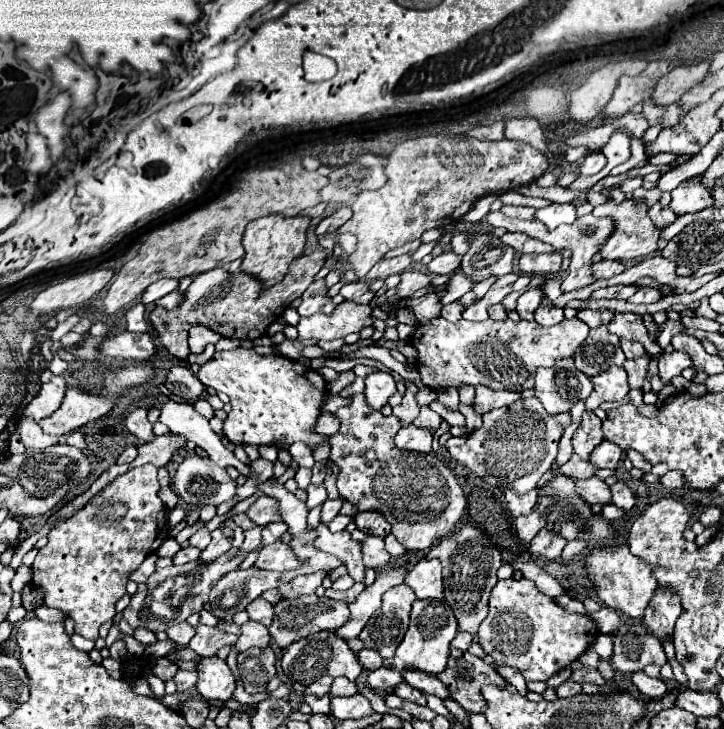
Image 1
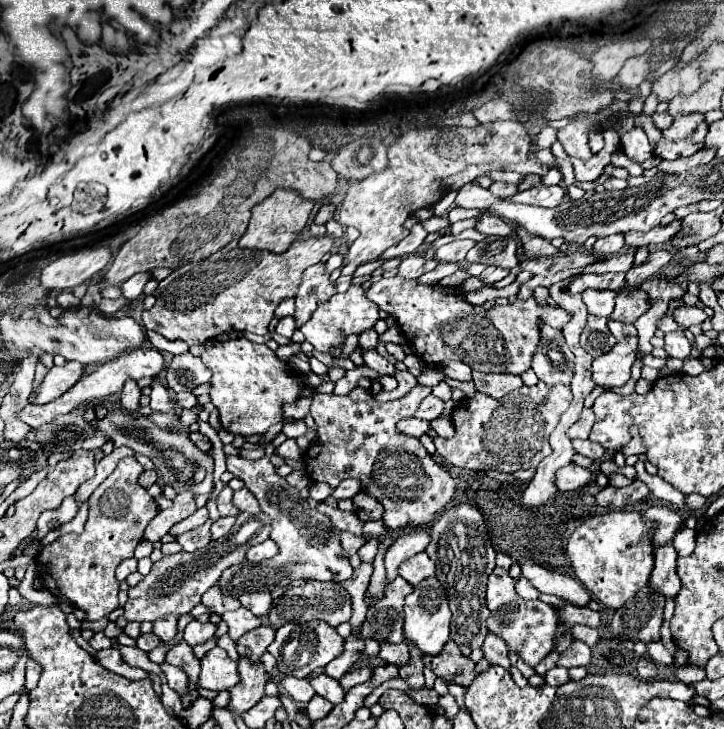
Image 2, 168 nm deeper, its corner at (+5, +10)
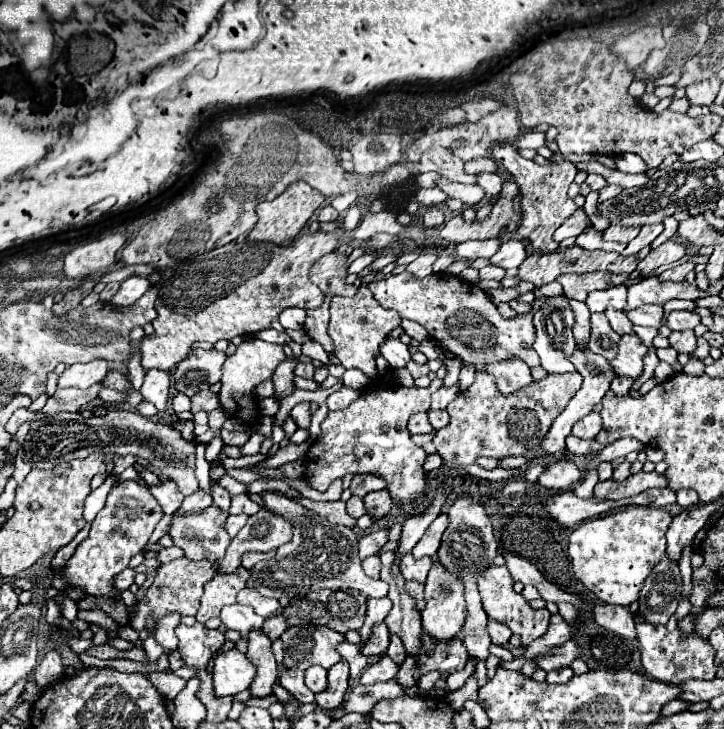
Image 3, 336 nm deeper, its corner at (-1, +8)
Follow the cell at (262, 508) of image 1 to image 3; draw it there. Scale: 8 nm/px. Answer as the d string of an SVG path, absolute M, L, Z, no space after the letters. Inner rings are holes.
M243 493L243 495L233 495L233 497L231 497L231 507L229 507L229 513L231 513L231 515L239 515L239 513L255 515L259 509L261 509L261 507L259 507L257 503L253 503L247 493Z

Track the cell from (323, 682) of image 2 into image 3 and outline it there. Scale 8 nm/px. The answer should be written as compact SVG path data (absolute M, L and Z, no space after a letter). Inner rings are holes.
M309 667L305 671L305 683L313 693L321 693L327 687L327 671L323 667Z

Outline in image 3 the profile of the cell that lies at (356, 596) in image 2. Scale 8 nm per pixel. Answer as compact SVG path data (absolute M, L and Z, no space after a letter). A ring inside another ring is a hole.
M375 555L375 557L363 559L363 571L365 571L369 577L379 579L379 571L381 571L381 561L379 561L379 557Z

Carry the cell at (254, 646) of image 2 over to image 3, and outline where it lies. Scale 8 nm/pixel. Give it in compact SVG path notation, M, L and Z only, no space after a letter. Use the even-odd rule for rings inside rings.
M279 613L279 615L273 615L271 619L267 619L267 621L263 623L263 627L261 627L261 629L263 629L263 633L265 633L269 639L273 639L273 641L275 641L275 639L279 639L279 637L281 637L281 633L283 633L287 627L289 627L289 625L287 625L287 621L285 621L285 619L283 619L283 615Z

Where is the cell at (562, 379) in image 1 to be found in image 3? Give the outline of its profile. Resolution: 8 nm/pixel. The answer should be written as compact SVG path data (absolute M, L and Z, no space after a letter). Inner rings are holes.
M551 297L543 309L533 315L537 339L533 349L541 357L541 365L547 373L571 373L575 367L569 363L569 355L575 351L573 339L573 311L567 299Z

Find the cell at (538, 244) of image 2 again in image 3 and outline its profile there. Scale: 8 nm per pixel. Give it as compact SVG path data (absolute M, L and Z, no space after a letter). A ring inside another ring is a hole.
M499 143L493 149L493 159L499 161L515 179L515 183L519 185L519 195L521 195L521 211L523 211L523 221L519 225L519 229L515 231L515 235L519 239L527 239L535 251L539 253L551 253L555 251L559 245L553 239L555 229L573 213L577 211L577 205L573 203L573 199L567 197L567 187L569 183L575 179L577 167L571 161L561 161L561 163L553 163L553 165L537 165L533 161L523 159L517 149L511 143Z

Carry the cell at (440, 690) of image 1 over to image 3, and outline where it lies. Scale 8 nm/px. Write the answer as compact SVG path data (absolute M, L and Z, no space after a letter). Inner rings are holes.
M391 635L391 643L387 647L387 655L395 661L395 663L403 663L403 659L407 657L407 651L403 651L403 643L399 639L399 635Z

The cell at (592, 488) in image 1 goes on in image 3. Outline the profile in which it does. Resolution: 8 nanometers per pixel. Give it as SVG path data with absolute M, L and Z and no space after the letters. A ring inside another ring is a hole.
M551 461L551 463L547 463L545 471L539 475L537 483L541 487L547 487L547 489L565 491L565 489L571 489L571 485L577 483L579 479L581 479L581 471L573 463Z

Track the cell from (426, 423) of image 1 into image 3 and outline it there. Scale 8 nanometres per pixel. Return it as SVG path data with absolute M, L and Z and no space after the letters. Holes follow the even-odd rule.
M455 383L453 387L441 387L439 391L433 393L433 405L431 409L445 409L459 393L459 383Z

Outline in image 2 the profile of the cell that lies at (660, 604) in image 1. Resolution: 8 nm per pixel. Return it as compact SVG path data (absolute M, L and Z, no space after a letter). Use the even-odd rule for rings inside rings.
M667 543L655 551L655 569L651 573L649 587L653 587L657 593L663 593L665 599L677 597L681 583L677 577L677 551L673 543Z

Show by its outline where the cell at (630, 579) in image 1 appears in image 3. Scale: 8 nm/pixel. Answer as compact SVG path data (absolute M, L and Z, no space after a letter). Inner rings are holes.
M629 507L605 517L581 523L571 531L569 555L575 577L599 601L611 605L631 605L639 599L643 581L665 555L665 533L671 525L671 513L653 507Z

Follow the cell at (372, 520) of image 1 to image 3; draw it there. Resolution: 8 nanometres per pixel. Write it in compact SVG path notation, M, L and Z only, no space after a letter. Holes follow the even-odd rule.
M387 489L371 491L371 493L367 493L367 495L363 497L363 501L365 501L365 509L367 509L367 513L369 513L375 521L381 519L381 517L385 517L385 515L391 511L391 507L393 507L391 495L389 495Z

